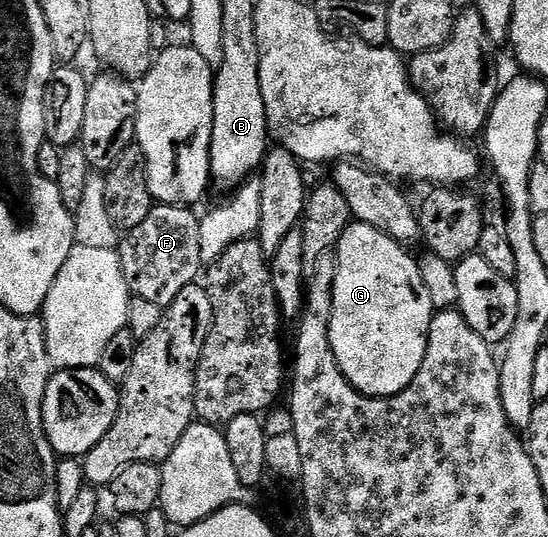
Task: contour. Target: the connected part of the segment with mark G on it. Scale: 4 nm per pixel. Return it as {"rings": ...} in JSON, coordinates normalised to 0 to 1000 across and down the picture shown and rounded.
{"rings":[[[641,412],[617,449],[602,639],[624,698],[673,741],[723,737],[766,693],[796,574],[750,467],[662,413]]]}

